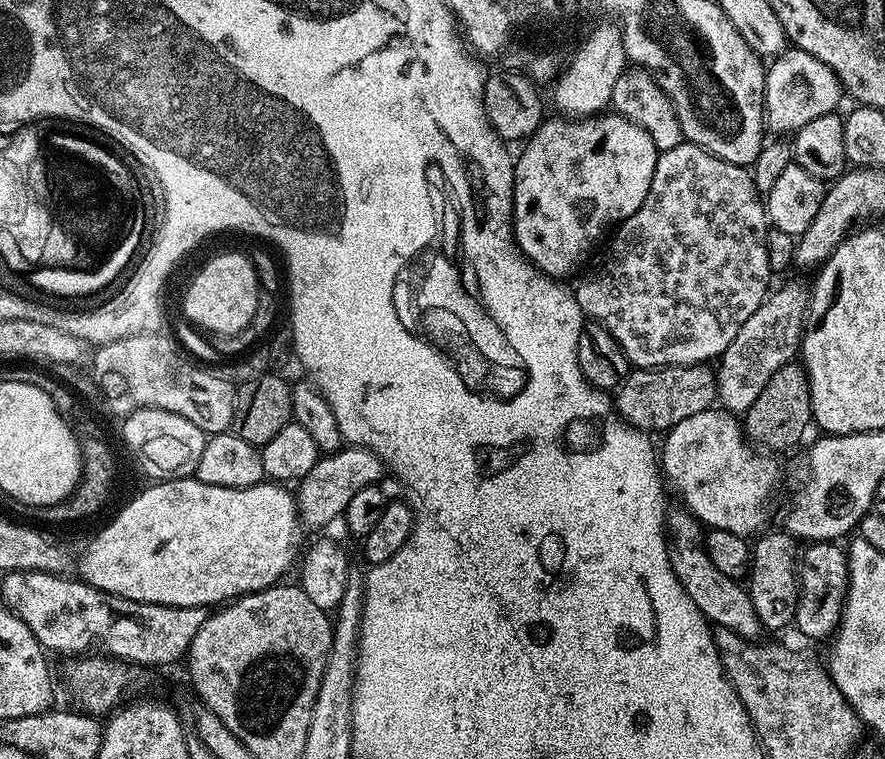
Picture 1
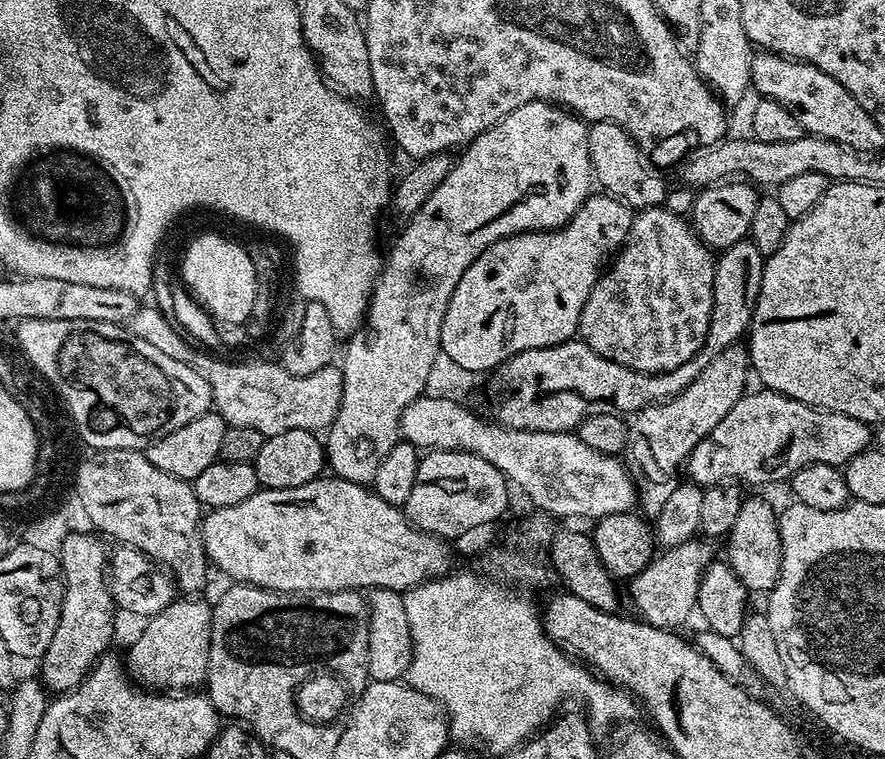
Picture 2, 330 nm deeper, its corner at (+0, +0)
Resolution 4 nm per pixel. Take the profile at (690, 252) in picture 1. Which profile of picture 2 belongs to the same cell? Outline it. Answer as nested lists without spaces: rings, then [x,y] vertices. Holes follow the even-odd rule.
[[[668,206],[637,211],[632,217],[630,234],[625,240],[623,248],[616,253],[610,267],[601,275],[600,281],[594,286],[594,290],[590,290],[590,298],[586,298],[586,306],[580,315],[579,339],[588,344],[602,358],[618,362],[622,366],[632,368],[635,372],[652,372],[654,366],[675,366],[694,358],[697,350],[704,345],[704,339],[710,326],[710,310],[712,309],[712,298],[714,296],[714,270],[716,269],[716,260],[713,255],[712,257],[710,255],[712,254],[709,249],[701,244],[699,239],[690,231],[689,223],[685,220],[685,217],[683,220],[682,217],[675,216],[668,209]]]

